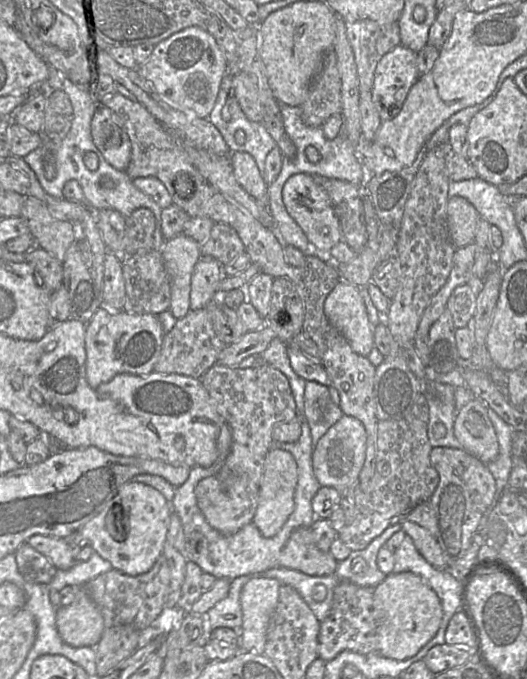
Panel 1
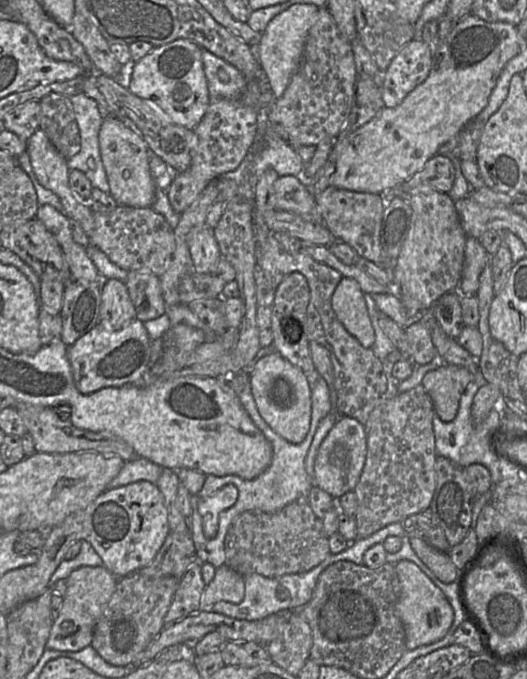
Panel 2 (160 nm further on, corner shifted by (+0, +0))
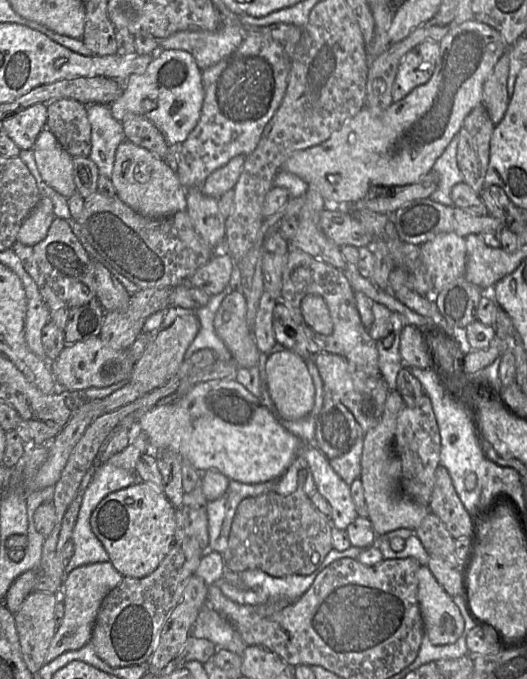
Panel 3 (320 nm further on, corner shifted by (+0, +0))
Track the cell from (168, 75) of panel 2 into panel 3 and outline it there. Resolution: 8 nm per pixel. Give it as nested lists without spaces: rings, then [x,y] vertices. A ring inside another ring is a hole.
[[[158,50],[145,70],[126,79],[121,96],[109,109],[119,122],[128,114],[146,117],[163,133],[171,150],[178,153],[199,121],[203,100],[201,70],[194,57],[183,50]]]

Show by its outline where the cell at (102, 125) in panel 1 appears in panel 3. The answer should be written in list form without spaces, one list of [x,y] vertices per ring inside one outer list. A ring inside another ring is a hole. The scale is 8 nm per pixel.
[[[128,140],[117,147],[110,180],[115,188],[115,195],[143,216],[164,217],[186,211],[187,189],[180,183],[175,172],[164,159]]]

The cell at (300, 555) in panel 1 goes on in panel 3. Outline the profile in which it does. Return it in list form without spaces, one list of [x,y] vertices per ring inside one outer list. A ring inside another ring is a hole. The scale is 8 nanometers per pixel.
[[[272,491],[246,498],[236,510],[228,546],[222,554],[225,569],[235,573],[260,570],[276,578],[310,575],[332,549],[332,527],[303,491],[288,496]]]

